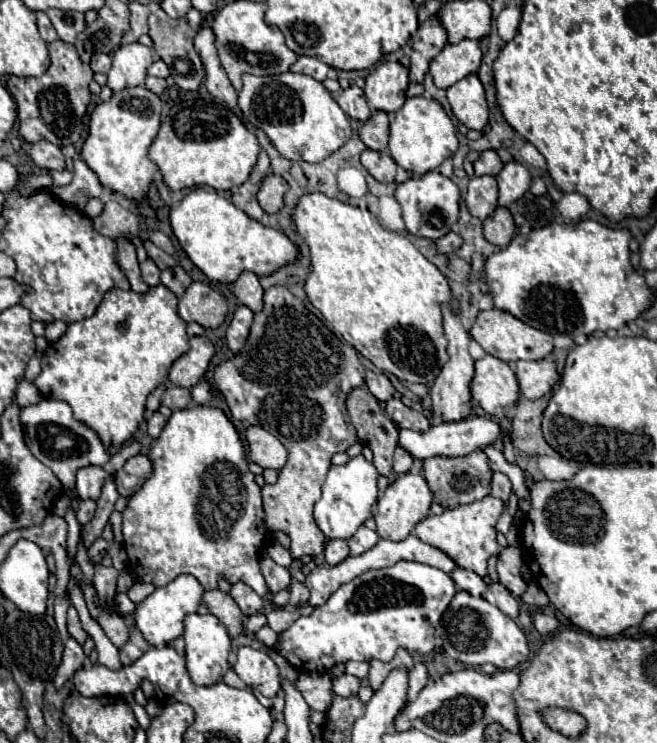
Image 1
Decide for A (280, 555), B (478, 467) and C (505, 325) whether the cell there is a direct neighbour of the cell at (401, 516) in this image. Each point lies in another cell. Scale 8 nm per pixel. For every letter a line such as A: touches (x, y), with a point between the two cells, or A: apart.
A: apart
B: touches (427, 484)
C: apart

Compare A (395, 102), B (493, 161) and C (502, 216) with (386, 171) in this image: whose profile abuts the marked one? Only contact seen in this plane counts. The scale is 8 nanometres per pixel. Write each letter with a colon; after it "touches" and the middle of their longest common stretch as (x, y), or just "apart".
A: apart
B: apart
C: apart

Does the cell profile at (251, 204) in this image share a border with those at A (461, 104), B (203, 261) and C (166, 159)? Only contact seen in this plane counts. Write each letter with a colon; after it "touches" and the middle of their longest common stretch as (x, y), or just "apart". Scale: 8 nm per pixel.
A: apart
B: touches (244, 211)
C: touches (250, 172)

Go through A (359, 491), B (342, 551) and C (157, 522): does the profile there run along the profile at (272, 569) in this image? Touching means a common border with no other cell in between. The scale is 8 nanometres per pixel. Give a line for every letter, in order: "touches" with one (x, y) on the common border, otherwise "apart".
A: apart
B: apart
C: touches (263, 575)

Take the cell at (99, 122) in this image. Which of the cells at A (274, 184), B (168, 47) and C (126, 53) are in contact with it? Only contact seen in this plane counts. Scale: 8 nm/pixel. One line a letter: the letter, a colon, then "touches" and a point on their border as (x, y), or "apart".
A: apart
B: apart
C: touches (128, 87)

